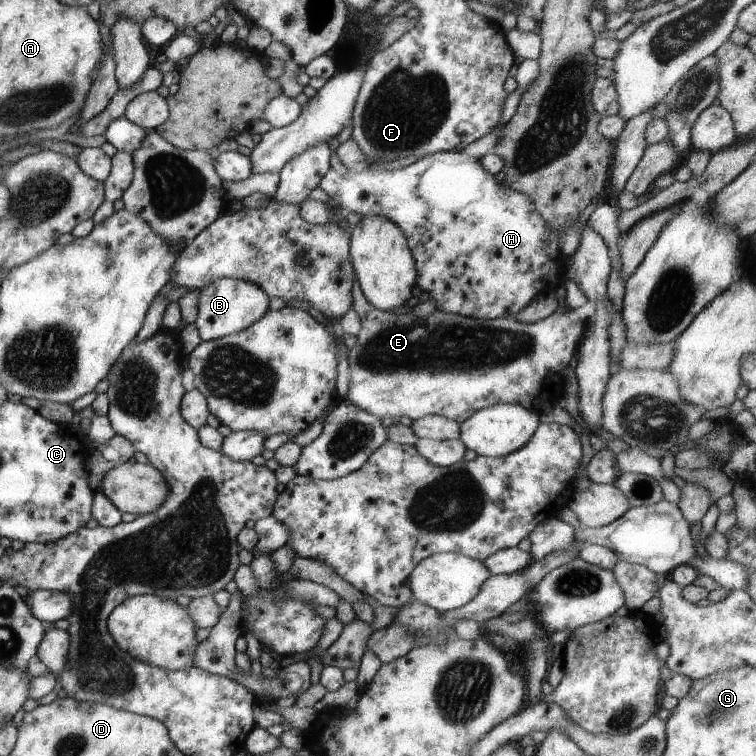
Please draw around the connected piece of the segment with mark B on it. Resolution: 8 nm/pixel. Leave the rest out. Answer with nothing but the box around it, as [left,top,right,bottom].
[194,277,269,341]

